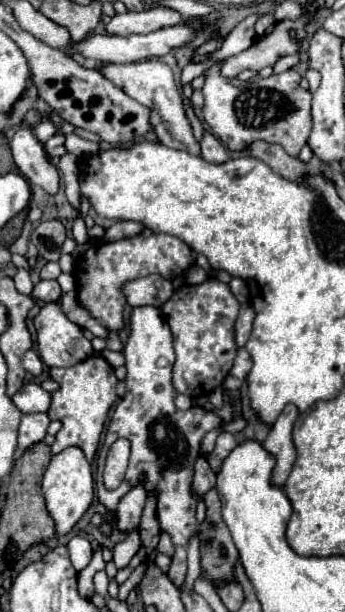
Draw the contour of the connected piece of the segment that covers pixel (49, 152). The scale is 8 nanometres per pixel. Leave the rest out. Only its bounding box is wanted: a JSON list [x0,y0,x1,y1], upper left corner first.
[43,136,67,158]

